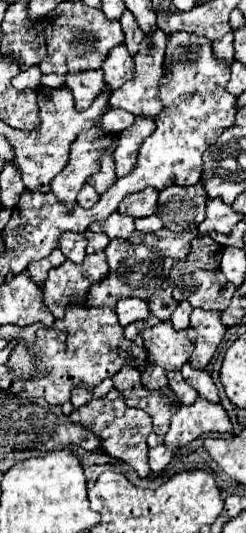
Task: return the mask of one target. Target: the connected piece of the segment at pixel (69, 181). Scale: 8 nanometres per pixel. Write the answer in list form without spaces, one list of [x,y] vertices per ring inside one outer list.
[[[95,128],[81,132],[81,136],[71,144],[71,156],[61,174],[51,180],[51,192],[57,200],[71,212],[77,204],[77,194],[85,180],[99,170],[99,152],[111,144],[109,132]]]

